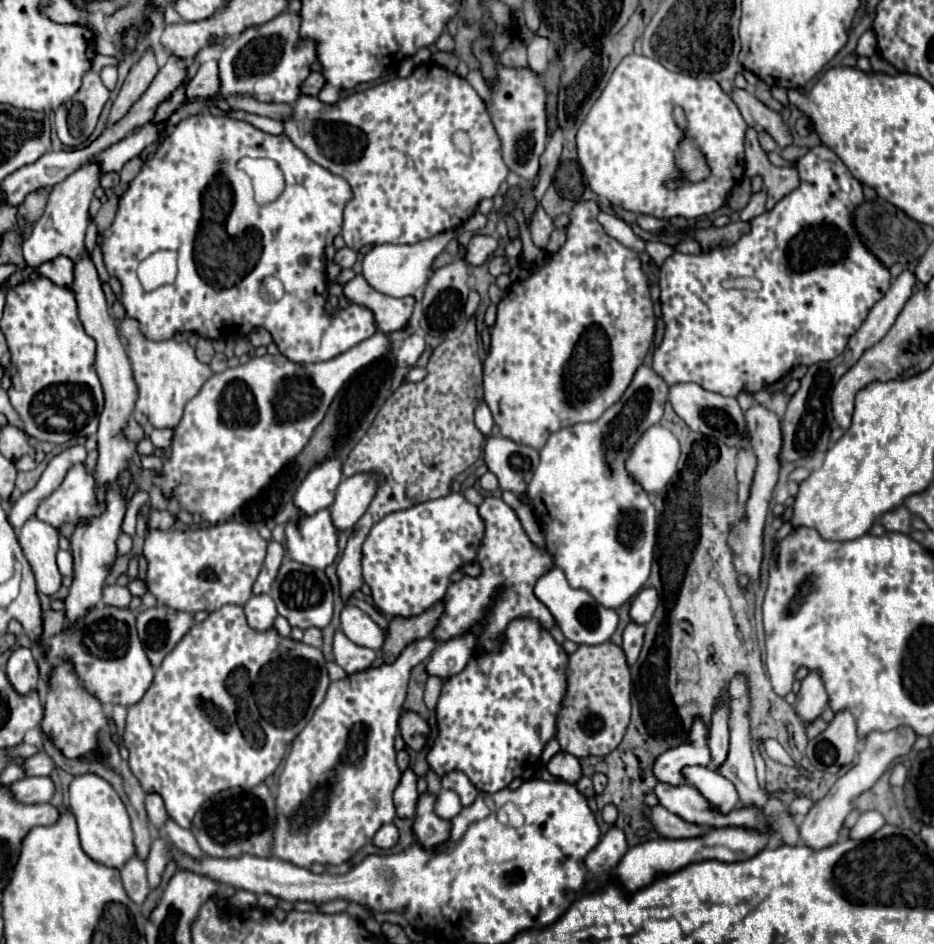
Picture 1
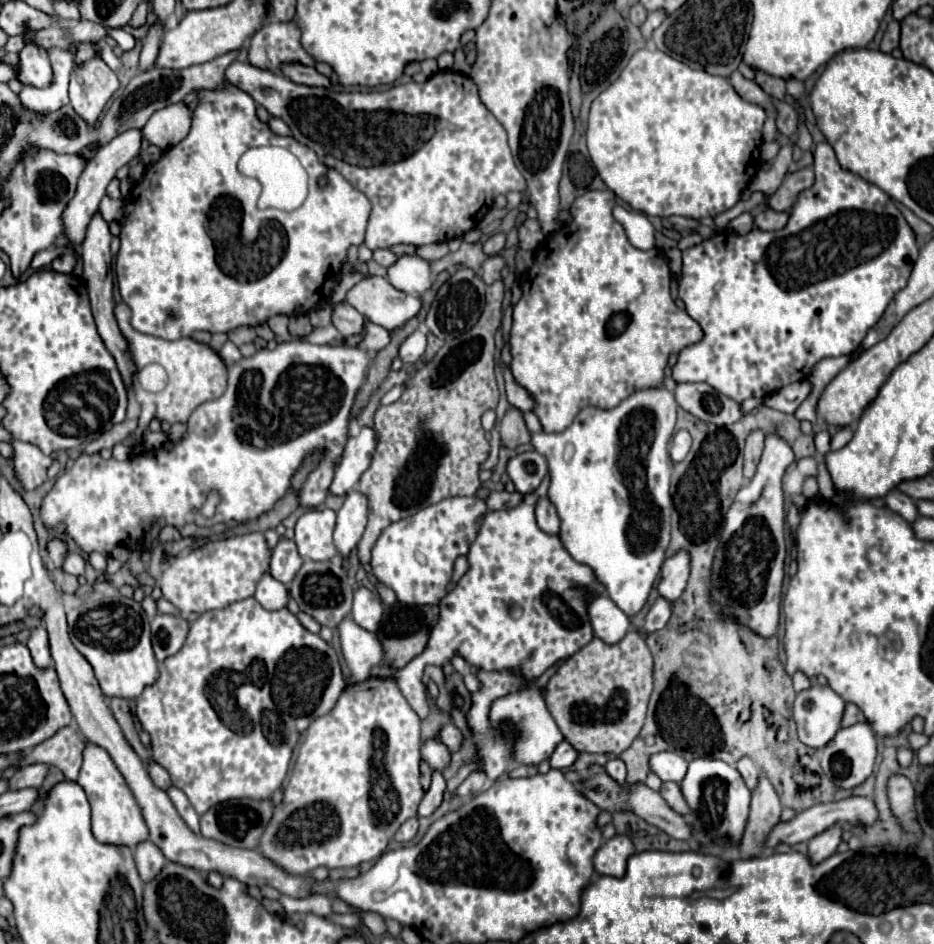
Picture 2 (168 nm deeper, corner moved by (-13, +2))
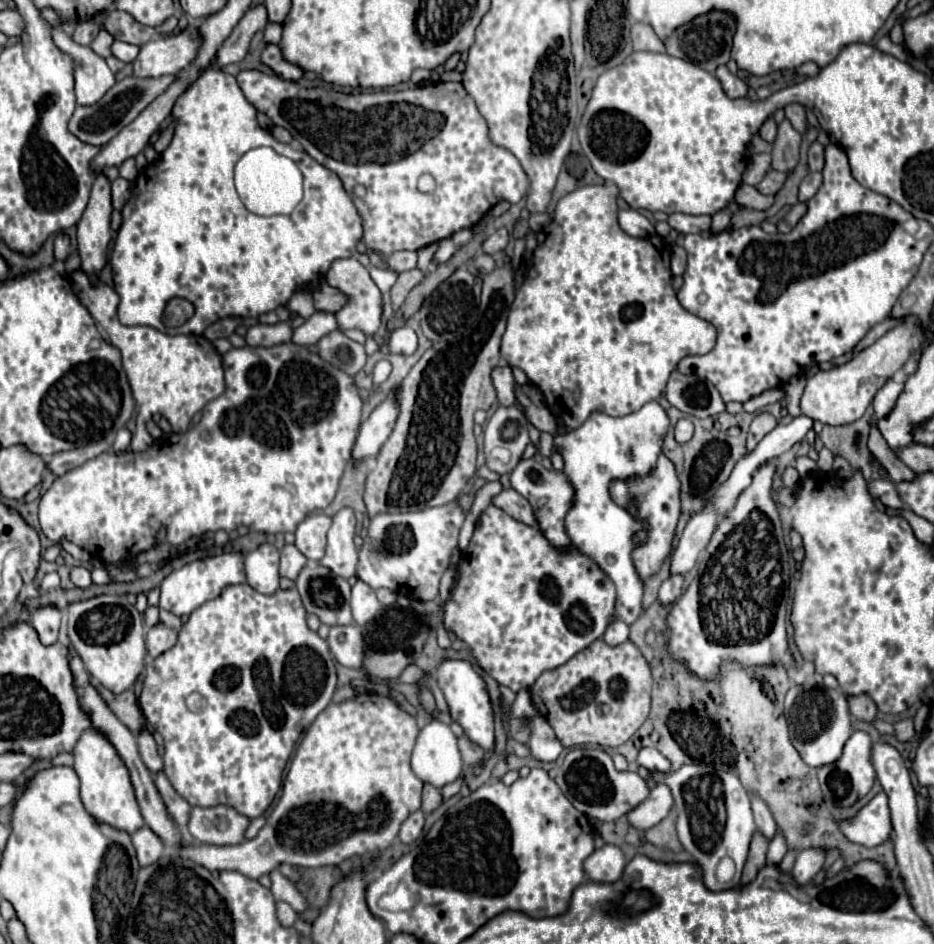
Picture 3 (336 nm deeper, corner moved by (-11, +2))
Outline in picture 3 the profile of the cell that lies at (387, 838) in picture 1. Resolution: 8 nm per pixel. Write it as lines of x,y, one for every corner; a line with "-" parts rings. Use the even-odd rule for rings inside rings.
414,811
402,825
400,829
400,841
402,843
412,843
418,839
418,835
422,833
424,827
424,813
422,811

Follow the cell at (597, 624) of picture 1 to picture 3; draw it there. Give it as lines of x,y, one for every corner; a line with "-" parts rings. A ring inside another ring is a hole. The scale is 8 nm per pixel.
616,619
616,621
610,623
610,627
606,629
606,633
604,633
604,641
606,641
608,645
614,647
614,645
620,645
620,643
628,641
628,633
630,633
628,625
622,623
620,619

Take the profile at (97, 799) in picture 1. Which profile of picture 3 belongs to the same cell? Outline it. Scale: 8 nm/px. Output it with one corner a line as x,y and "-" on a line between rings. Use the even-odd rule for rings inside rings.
88,727
78,739
72,755
74,771
80,777
80,797
86,811
94,815
100,823
110,823
112,827
118,827
126,833
138,831
138,827
144,825
144,819
134,795
130,773
120,755
116,753
114,745
108,741
108,737
96,727

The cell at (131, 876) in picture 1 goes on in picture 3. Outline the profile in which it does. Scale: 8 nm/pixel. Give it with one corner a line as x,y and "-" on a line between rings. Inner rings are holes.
146,825
140,827
136,833
132,833
132,843
138,853
140,867
146,867
146,865
154,863
154,859
160,859
162,851
164,851
162,839

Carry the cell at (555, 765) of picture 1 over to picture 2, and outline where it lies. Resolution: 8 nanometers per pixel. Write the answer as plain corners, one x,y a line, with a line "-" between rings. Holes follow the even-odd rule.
562,741
560,747
556,747
556,751
550,759
550,765
562,771
562,769
568,769
576,759
578,759
578,751
568,741

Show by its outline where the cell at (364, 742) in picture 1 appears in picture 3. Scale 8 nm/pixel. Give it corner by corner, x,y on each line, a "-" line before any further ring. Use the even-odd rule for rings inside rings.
362,693
344,703
330,703
314,719
302,743
298,745
288,775
284,779
282,797
274,807
272,815
266,819
266,825
260,829
258,837
230,847
218,847
184,839
176,847
176,853
206,867
208,871
240,871
250,879
258,879
274,871
278,863
320,867
338,865
354,855
378,853
392,843
406,817
420,809
424,783
414,775
410,767
410,755
416,737
416,719
402,711
390,697

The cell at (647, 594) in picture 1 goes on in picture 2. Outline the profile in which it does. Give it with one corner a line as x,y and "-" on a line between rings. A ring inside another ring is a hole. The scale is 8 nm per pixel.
678,551
674,557
668,557
662,565
662,579
658,583
658,595
674,603
688,581
688,553

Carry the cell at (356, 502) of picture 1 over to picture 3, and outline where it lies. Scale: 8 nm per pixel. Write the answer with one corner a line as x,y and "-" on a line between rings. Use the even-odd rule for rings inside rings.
342,509
332,517
332,527
328,531
326,555
320,559
320,565
328,567
336,575
348,579
356,573
358,553
354,545
356,519
352,509

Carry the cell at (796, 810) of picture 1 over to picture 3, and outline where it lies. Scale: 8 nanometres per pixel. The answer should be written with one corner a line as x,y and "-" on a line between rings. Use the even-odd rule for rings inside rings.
776,833
776,837
774,837
774,839
770,841
770,845
768,845
768,859
766,859
766,863
768,863
768,865
772,865
772,867
780,865
782,857
786,855
786,851
788,851
786,841
782,839
782,835
780,835
780,833

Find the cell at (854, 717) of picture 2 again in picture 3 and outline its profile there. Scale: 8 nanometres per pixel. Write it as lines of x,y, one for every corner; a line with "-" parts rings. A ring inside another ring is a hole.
862,693
862,695
848,695
848,707
850,707
854,719
868,721
868,723
870,723
870,721
876,717
876,713
878,713
876,703
874,703
866,693

